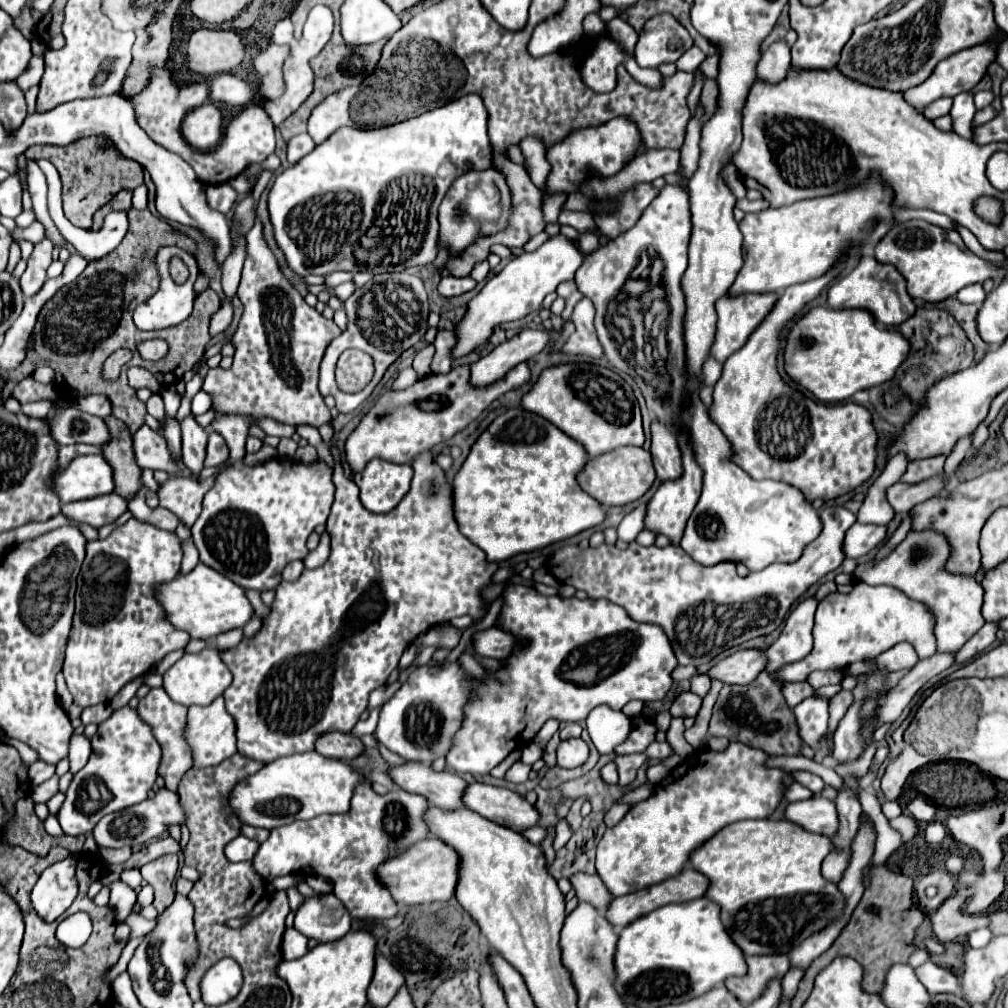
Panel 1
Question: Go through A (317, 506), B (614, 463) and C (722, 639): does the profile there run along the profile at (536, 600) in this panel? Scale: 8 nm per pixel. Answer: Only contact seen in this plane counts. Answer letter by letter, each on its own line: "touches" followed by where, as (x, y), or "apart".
A: apart
B: apart
C: touches (640, 622)

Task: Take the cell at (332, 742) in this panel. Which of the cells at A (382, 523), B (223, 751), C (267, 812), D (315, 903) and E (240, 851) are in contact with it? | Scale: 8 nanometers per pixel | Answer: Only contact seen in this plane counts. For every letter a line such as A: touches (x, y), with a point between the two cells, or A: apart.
A: touches (329, 732)
B: apart
C: touches (328, 757)
D: apart
E: apart

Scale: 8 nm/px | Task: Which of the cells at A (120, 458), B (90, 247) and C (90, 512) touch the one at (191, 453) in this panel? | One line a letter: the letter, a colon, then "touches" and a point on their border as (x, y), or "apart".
A: apart
B: apart
C: apart

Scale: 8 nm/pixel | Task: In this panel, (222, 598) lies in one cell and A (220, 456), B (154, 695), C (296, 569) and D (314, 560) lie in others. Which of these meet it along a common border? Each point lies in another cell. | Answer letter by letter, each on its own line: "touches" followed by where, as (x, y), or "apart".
A: apart
B: apart
C: apart
D: apart

